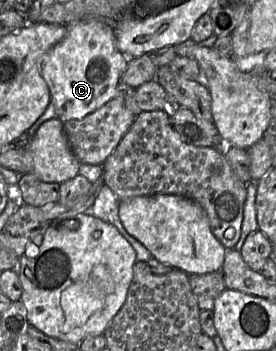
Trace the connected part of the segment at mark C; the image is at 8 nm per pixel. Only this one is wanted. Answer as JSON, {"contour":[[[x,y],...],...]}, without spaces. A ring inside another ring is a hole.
{"contour":[[[92,19],[67,24],[66,35],[50,49],[42,65],[58,118],[63,122],[81,119],[112,99],[128,61],[118,49],[113,29],[105,22]]]}

